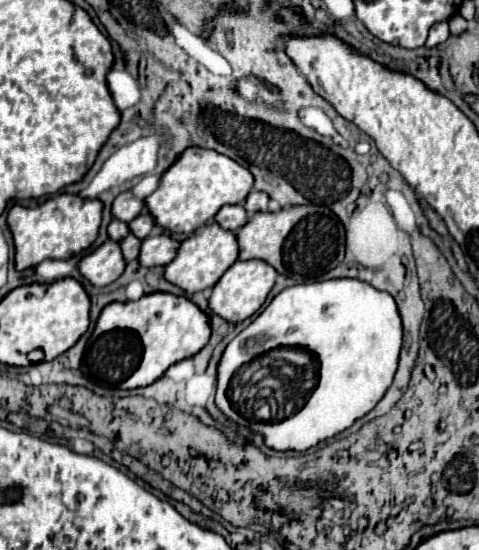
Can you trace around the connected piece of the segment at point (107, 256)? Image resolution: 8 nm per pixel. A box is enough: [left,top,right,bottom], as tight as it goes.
[79,241,125,287]

